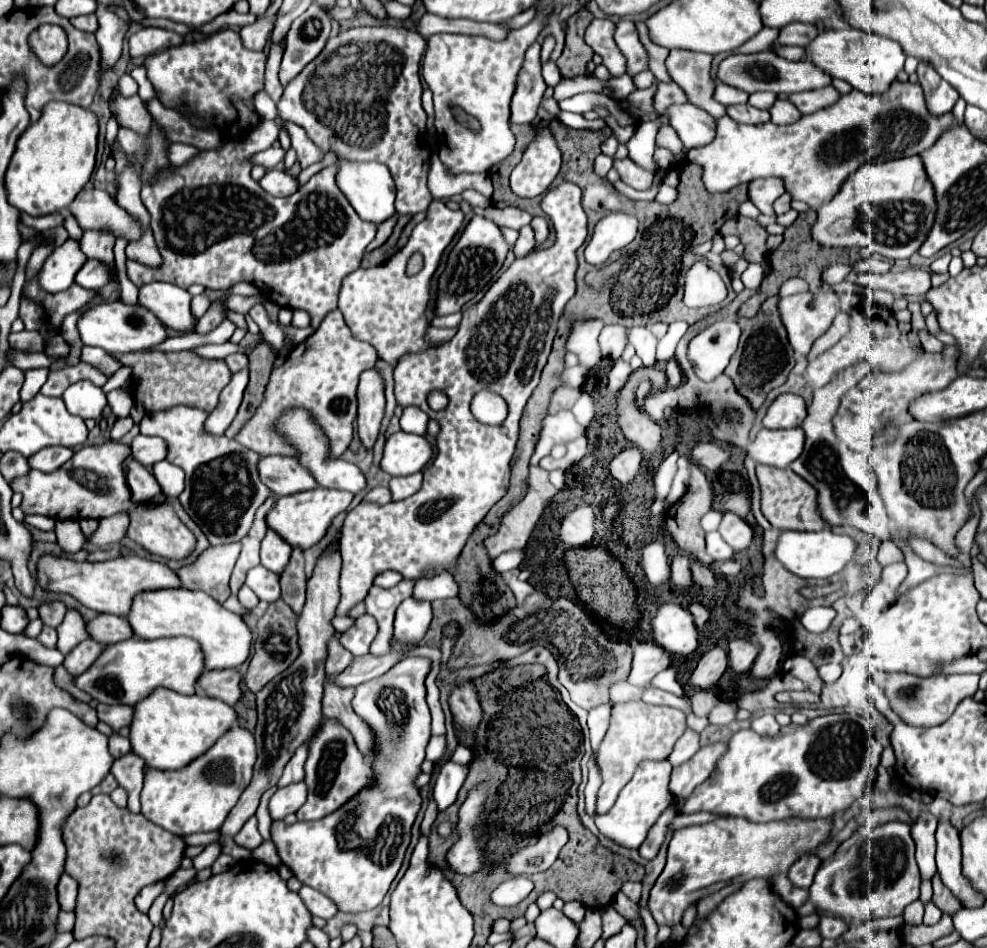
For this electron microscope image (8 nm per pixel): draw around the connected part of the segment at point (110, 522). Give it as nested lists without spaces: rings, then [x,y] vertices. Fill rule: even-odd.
[[[119,514],[119,516],[111,516],[111,518],[101,520],[97,532],[91,536],[91,544],[105,546],[105,544],[123,540],[125,530],[127,530],[127,522],[129,522],[129,518],[125,514]]]

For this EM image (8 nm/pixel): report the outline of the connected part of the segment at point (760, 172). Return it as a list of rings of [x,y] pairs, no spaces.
[[[895,80],[883,94],[851,90],[833,106],[803,116],[789,126],[777,126],[773,122],[747,126],[723,116],[715,120],[713,142],[691,148],[687,160],[703,168],[703,182],[709,192],[727,192],[755,178],[777,176],[785,180],[785,188],[793,200],[801,200],[817,210],[841,188],[841,180],[853,174],[861,164],[915,156],[927,150],[937,140],[937,134],[951,124],[951,114],[945,118],[929,118],[921,86]]]

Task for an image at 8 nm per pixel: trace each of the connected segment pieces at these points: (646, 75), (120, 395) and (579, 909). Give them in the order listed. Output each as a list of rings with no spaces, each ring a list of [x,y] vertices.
[[[643,70],[643,72],[639,72],[637,76],[633,76],[635,88],[649,88],[653,82],[655,82],[655,76],[653,76],[649,70]]]
[[[111,390],[109,406],[115,416],[129,416],[129,410],[133,406],[133,396],[125,390]]]
[[[571,901],[565,903],[562,911],[563,913],[575,923],[580,923],[583,920],[586,912],[586,907],[579,901]]]

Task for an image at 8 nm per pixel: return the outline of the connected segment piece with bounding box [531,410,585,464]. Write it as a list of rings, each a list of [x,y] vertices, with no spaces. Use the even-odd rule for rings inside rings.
[[[559,410],[555,416],[545,416],[539,432],[539,440],[535,452],[531,456],[531,464],[539,464],[543,456],[547,456],[555,442],[569,442],[581,436],[585,430],[579,426],[571,410]]]

